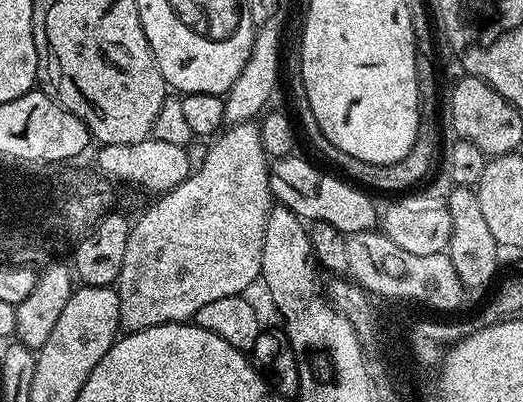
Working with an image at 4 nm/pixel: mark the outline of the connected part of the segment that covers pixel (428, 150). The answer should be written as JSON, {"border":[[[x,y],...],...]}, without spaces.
{"border":[[[424,65],[424,69],[420,69],[420,79],[418,80],[418,91],[420,92],[420,130],[416,136],[414,147],[410,147],[410,155],[398,159],[398,163],[375,165],[374,163],[366,163],[362,159],[354,159],[354,155],[346,155],[346,151],[334,147],[334,143],[330,143],[330,139],[326,139],[326,135],[322,135],[322,131],[318,127],[318,123],[314,119],[314,115],[310,109],[304,109],[304,105],[294,105],[294,113],[295,116],[300,119],[301,123],[304,124],[304,129],[308,132],[308,137],[312,140],[313,147],[316,148],[330,164],[337,165],[337,167],[332,167],[339,170],[347,180],[368,191],[373,191],[372,189],[381,189],[384,193],[396,193],[392,195],[400,195],[405,191],[415,190],[412,188],[431,171],[432,160],[436,157],[435,117],[437,77],[438,69],[436,65],[431,69],[428,69],[428,65]]]}

